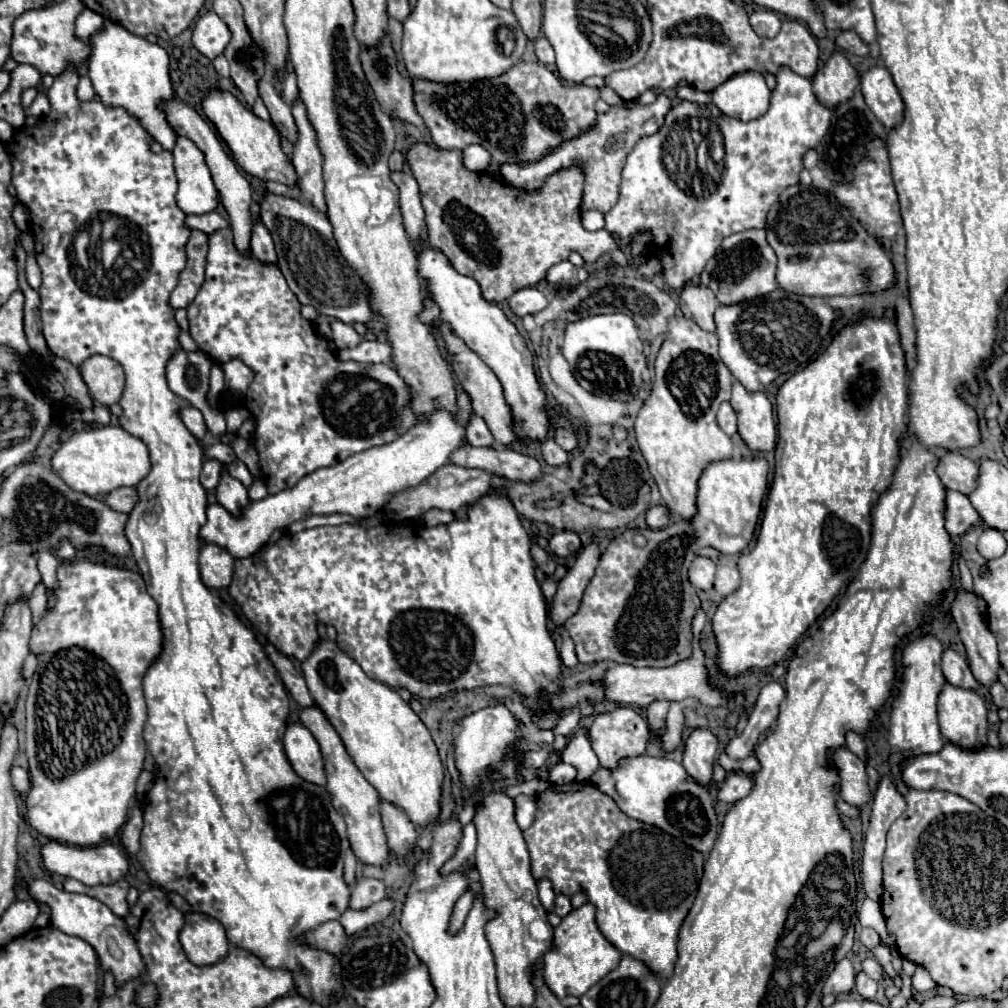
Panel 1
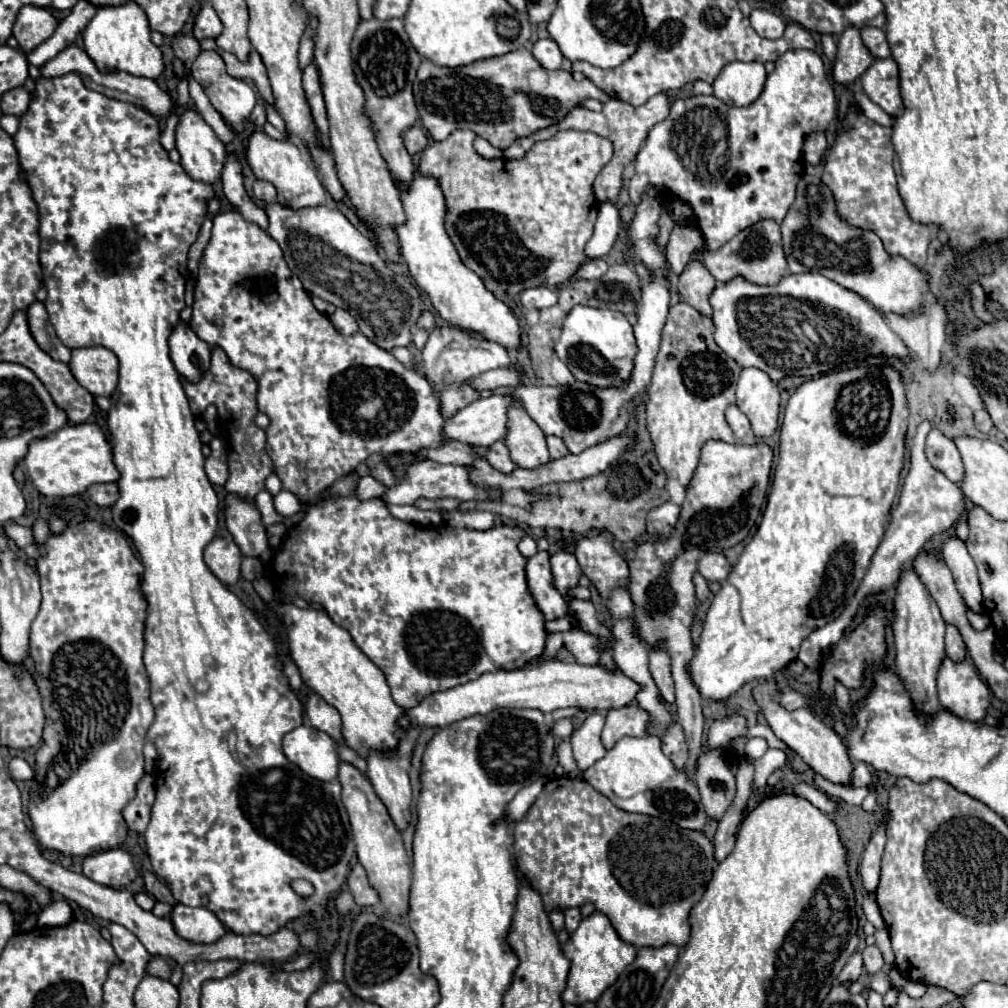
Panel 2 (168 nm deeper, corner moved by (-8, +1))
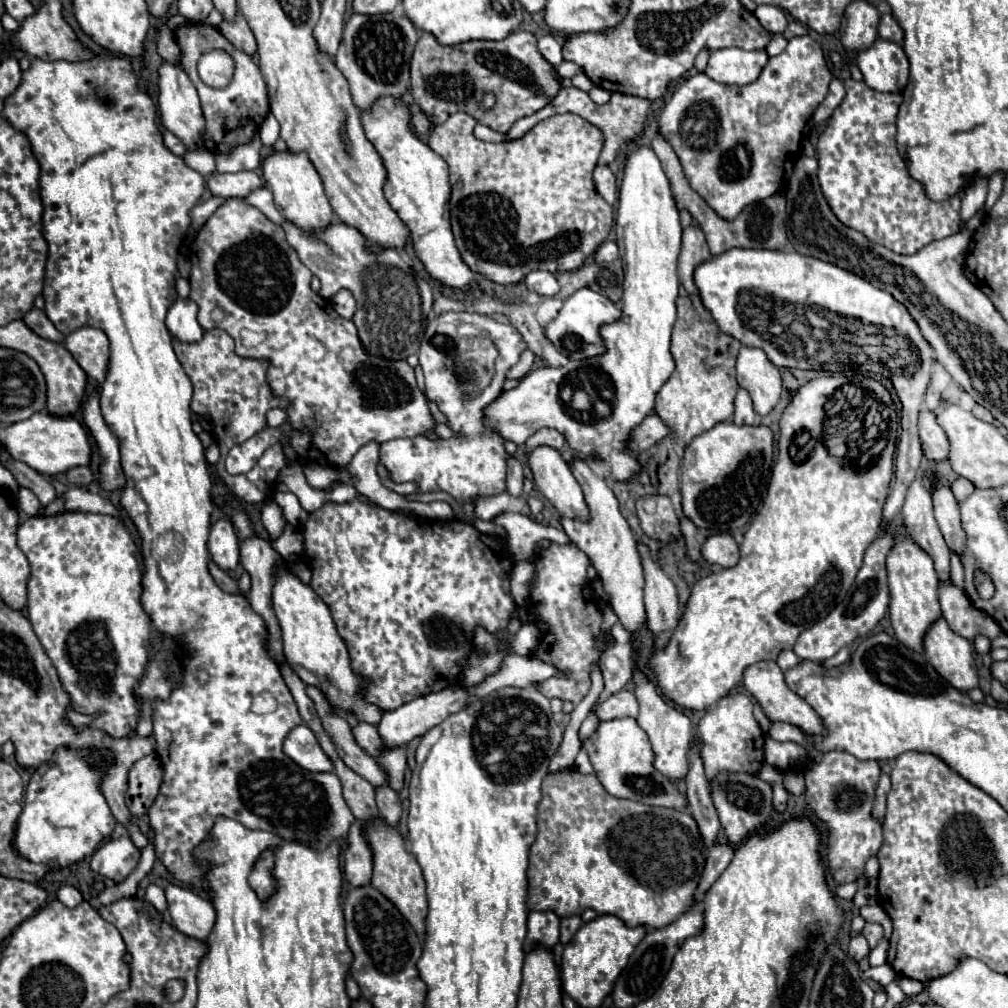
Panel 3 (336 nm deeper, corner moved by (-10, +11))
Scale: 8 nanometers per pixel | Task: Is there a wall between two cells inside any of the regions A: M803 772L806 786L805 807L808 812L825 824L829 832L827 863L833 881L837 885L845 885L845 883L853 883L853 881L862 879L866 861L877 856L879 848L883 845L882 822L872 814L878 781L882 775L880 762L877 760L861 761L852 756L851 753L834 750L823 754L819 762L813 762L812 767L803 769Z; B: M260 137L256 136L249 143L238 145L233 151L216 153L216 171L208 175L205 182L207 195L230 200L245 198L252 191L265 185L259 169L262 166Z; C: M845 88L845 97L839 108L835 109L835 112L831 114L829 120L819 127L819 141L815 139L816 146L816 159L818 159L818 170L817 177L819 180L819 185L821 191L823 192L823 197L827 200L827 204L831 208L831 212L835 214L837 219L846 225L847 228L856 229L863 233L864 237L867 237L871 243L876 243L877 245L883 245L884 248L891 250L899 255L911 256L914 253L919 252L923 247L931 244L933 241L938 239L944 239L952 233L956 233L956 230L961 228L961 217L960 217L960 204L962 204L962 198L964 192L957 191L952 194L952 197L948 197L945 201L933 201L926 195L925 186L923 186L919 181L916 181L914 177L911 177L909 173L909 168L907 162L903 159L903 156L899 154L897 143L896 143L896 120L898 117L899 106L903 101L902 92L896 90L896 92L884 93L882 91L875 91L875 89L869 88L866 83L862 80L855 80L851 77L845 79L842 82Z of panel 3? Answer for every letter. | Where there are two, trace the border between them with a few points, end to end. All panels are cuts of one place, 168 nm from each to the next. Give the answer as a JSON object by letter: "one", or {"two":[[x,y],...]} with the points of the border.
{"A":"one","B":{"two":[[257,169],[243,169],[236,172],[220,172],[216,170]]},"C":"one"}

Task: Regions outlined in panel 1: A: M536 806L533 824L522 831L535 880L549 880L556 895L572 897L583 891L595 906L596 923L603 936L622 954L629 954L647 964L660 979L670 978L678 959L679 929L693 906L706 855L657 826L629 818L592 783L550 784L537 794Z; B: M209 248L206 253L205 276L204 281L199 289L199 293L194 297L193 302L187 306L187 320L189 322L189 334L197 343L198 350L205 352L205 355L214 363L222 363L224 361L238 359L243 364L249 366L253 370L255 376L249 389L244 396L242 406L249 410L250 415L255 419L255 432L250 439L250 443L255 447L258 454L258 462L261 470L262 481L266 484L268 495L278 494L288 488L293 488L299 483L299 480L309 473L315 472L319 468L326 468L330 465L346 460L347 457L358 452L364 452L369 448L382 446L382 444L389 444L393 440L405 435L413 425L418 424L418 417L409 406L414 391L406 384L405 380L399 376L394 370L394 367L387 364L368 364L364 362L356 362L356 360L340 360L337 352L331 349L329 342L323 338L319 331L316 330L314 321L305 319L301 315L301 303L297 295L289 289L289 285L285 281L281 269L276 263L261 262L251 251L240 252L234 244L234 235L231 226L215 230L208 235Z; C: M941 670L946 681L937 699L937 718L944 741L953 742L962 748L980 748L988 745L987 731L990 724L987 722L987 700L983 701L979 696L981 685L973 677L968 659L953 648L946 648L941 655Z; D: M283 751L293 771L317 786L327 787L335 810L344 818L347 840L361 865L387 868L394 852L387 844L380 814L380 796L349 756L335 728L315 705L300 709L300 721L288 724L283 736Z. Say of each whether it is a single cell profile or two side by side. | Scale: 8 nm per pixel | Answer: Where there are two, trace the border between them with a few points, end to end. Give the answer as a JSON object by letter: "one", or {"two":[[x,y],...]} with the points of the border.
{"A":"one","B":"one","C":{"two":[[945,681],[962,687],[978,691]]},"D":{"two":[[299,721],[312,733],[319,747],[326,786]]}}

